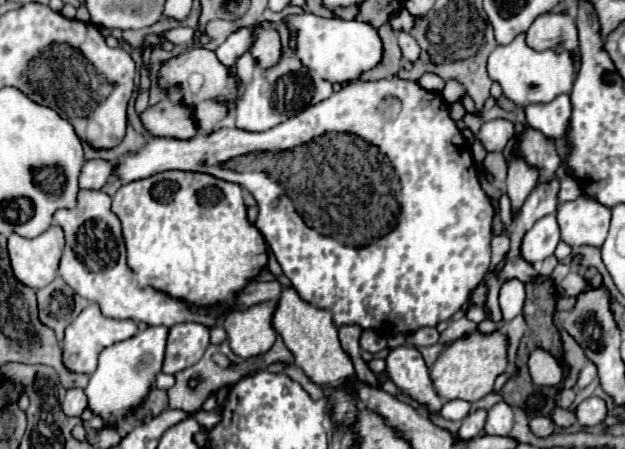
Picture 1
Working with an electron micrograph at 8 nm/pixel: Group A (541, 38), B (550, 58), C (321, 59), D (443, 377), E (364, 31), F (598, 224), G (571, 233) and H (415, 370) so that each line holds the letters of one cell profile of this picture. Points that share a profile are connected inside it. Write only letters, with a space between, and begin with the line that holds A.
A
B
C E
D
F G
H

